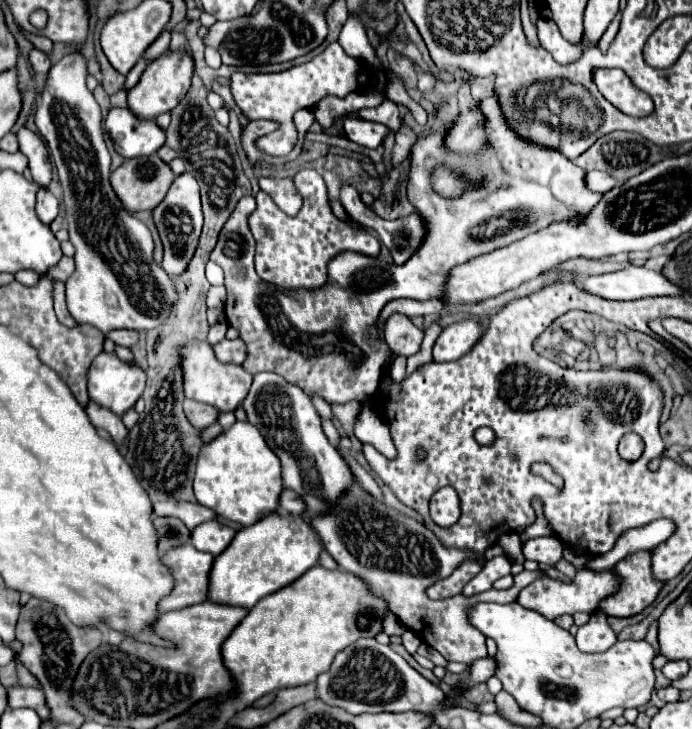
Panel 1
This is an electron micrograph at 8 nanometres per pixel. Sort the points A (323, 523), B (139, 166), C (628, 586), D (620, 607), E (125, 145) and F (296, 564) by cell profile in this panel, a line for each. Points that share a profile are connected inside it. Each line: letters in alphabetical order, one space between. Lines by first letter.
A
B
C D
E
F

